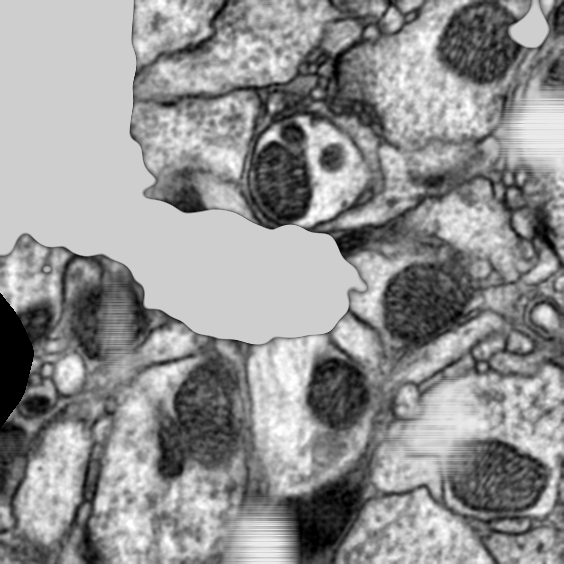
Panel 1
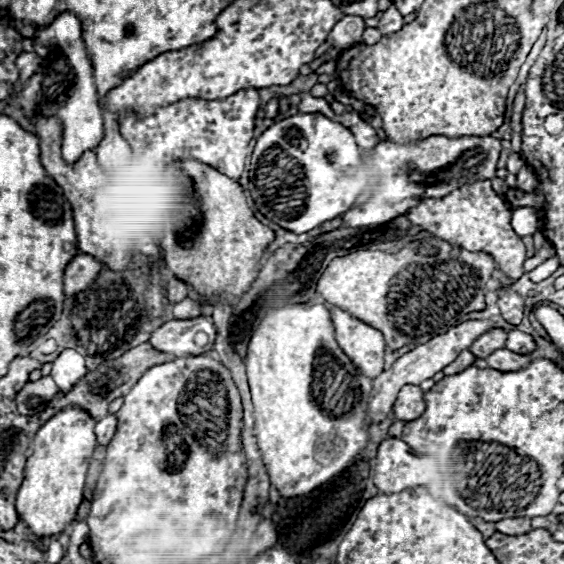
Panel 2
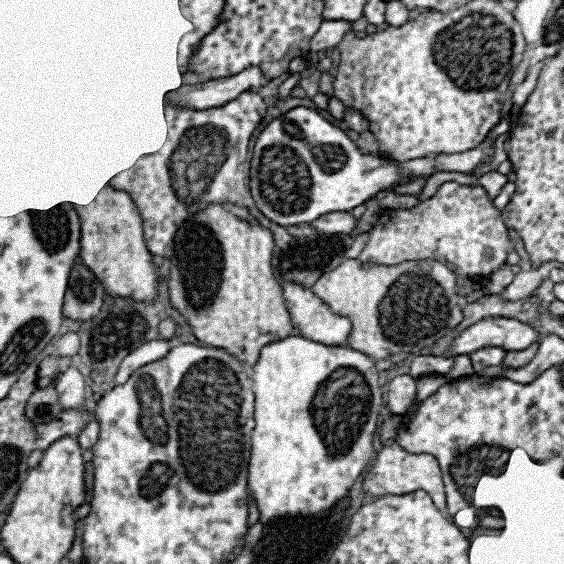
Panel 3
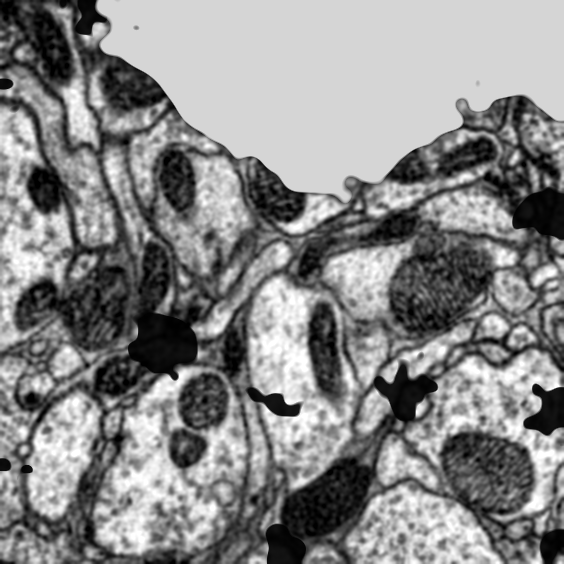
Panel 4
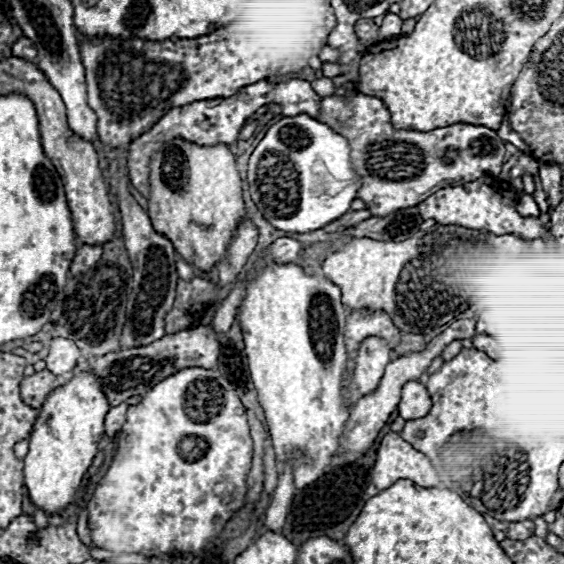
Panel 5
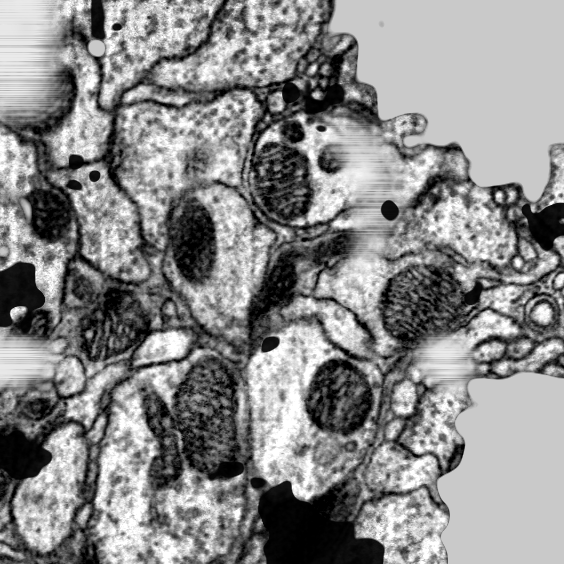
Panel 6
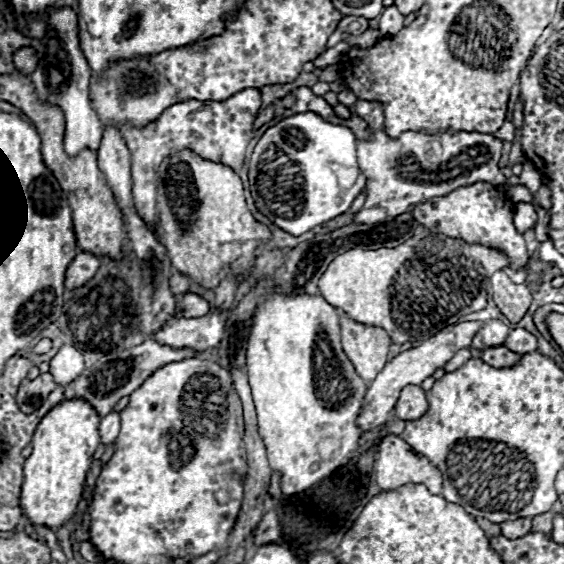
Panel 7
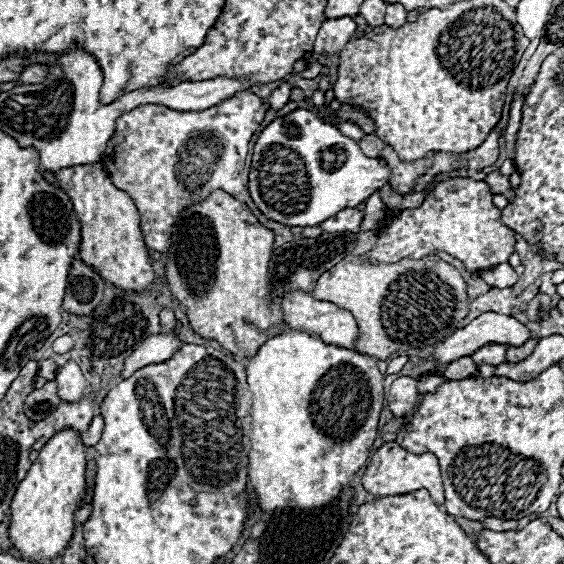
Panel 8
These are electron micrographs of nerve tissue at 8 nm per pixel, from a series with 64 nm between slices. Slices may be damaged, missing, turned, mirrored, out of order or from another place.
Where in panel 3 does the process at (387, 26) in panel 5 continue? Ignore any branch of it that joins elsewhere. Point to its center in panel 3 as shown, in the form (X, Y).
(397, 14)

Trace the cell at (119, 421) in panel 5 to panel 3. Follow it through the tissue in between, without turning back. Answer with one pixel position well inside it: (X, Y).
(88, 437)

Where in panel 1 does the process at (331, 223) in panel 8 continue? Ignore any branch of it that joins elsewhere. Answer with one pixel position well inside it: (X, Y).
(409, 177)

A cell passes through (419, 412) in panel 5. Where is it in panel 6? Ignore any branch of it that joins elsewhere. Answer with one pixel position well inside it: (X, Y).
(404, 402)

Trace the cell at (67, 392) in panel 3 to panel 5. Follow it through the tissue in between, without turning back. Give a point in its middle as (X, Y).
(64, 356)

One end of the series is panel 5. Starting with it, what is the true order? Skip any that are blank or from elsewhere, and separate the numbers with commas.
5, 4, 7, 2, 1, 6, 8, 3

